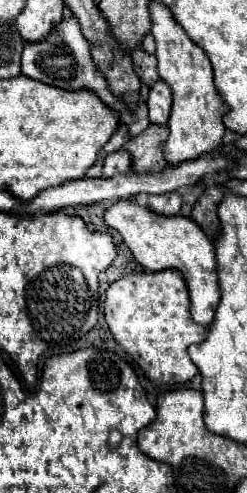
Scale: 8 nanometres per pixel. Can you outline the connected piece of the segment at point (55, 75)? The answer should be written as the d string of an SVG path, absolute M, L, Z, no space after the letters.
M74 17L62 21L58 25L58 29L54 29L50 33L50 37L46 41L40 43L26 43L24 45L24 53L22 53L22 75L36 79L40 83L52 85L52 87L60 87L66 91L80 91L80 89L88 89L92 93L96 93L100 97L100 101L104 105L108 105L110 109L114 109L120 115L120 123L128 127L128 137L136 137L138 133L142 133L150 121L148 121L148 109L146 103L140 99L136 113L130 113L124 105L122 99L114 97L106 85L106 81L102 81L102 75L98 75L98 69L90 57L90 45L88 41L82 37L80 25Z

